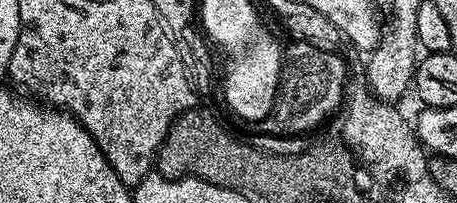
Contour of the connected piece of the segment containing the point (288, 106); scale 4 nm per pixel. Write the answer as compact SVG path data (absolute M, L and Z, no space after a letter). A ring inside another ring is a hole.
M292 41L289 42L289 44L289 47L285 46L282 51L282 62L280 64L280 84L276 90L276 100L272 106L272 112L268 114L267 119L263 120L262 123L262 131L263 134L266 135L276 135L277 133L283 133L288 137L296 137L301 133L304 133L300 131L312 131L316 126L319 125L319 123L326 122L336 110L341 110L342 104L345 102L345 87L349 83L350 74L348 74L348 67L346 64L344 64L344 59L342 56L340 56L340 53L337 53L336 51L327 51L326 49L315 47L314 45L310 45L309 43L303 41Z

